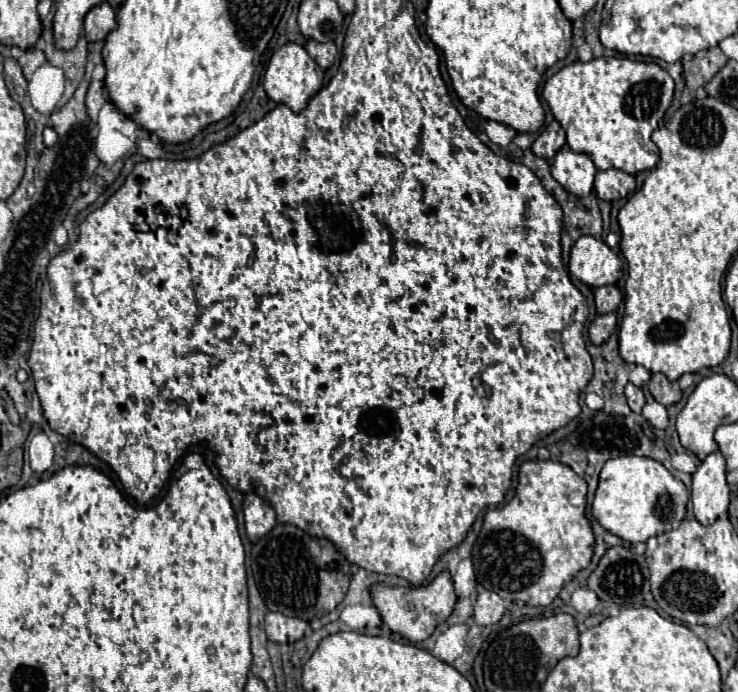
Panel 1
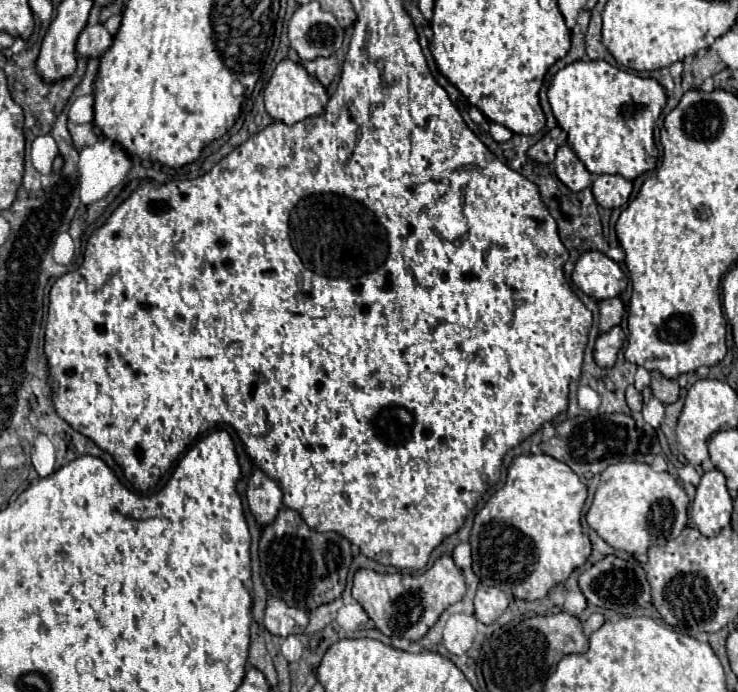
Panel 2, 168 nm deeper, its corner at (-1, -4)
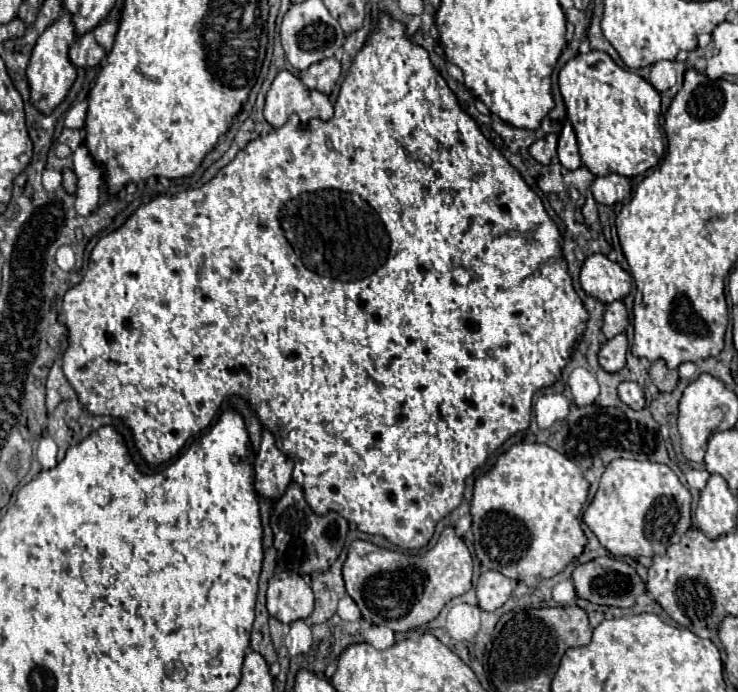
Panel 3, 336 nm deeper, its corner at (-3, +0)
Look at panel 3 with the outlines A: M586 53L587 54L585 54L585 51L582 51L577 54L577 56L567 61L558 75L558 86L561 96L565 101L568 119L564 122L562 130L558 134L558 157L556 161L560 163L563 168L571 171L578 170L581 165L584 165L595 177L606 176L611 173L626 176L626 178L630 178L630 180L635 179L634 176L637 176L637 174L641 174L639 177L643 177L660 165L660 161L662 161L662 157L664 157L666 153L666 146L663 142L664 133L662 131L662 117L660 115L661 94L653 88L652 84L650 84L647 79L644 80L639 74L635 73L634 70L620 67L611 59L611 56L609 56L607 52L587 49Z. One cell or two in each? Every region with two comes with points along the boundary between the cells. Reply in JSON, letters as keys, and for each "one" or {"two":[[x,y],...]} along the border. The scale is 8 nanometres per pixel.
{"A":{"two":[[567,119],[574,132],[582,164]]}}

